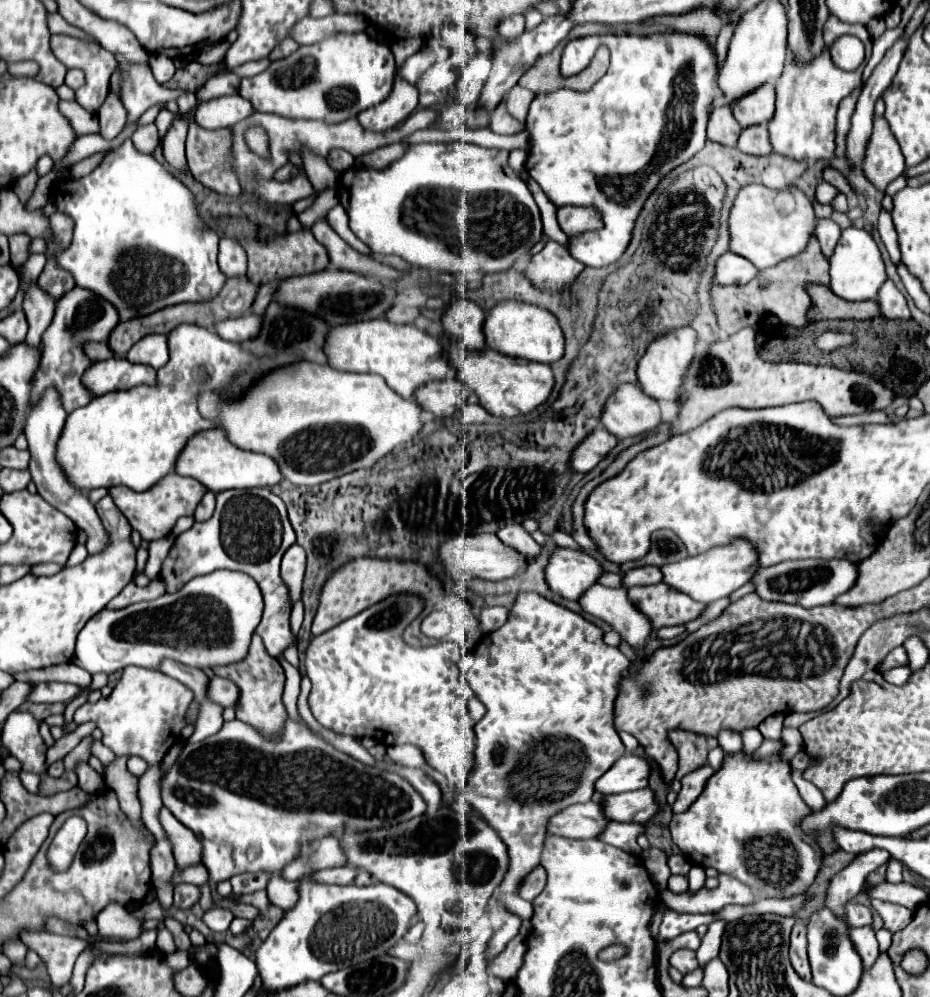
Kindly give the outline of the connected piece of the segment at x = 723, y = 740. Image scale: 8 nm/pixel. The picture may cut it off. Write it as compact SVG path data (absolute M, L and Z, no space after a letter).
M720 732L718 744L724 750L724 754L736 754L742 750L742 738L736 732Z

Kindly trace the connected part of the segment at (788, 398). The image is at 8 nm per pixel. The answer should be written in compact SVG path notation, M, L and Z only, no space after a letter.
M744 328L726 340L716 340L708 354L694 356L682 382L678 420L670 426L670 432L684 434L726 408L770 408L814 400L828 416L838 418L866 410L884 410L890 406L892 398L892 390L858 372L846 372L834 366L764 362L754 348L754 330Z

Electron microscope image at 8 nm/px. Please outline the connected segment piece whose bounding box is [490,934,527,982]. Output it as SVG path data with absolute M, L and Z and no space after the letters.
M518 934L506 946L504 952L496 958L492 958L492 976L498 976L502 980L514 980L516 972L520 970L522 958L526 953L526 939Z

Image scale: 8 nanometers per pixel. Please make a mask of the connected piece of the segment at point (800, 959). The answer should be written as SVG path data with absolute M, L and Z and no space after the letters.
M796 922L792 928L790 960L792 960L794 970L804 980L810 980L810 964L808 964L808 954L806 954L806 924L804 922Z

